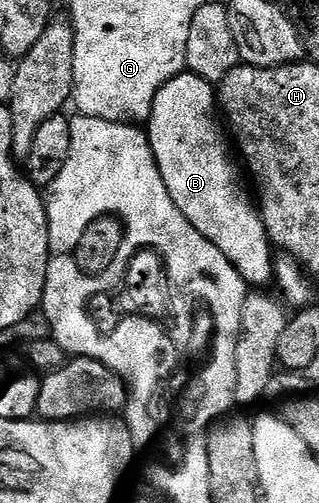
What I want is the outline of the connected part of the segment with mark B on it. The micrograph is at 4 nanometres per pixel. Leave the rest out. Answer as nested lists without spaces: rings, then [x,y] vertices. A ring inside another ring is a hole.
[[[188,72],[175,75],[155,96],[147,133],[163,184],[167,184],[167,192],[179,212],[231,260],[246,287],[265,288],[268,282],[270,285],[275,278],[275,247],[269,241],[250,187],[241,186],[238,163],[219,121],[214,83]]]

